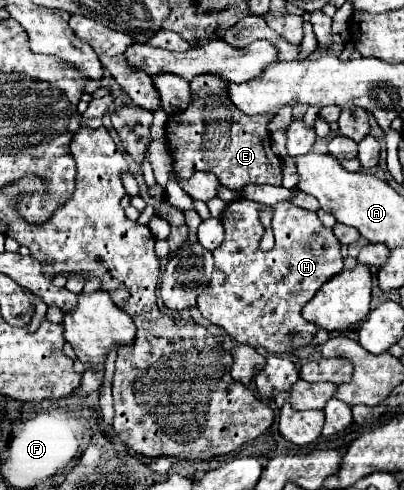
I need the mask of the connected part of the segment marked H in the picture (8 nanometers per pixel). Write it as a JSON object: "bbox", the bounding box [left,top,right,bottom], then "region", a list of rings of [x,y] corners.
{"bbox":[197,198,343,354],"region":[[[239,198],[227,204],[221,216],[221,222],[225,228],[225,240],[213,252],[213,258],[215,258],[213,278],[205,294],[199,296],[197,308],[203,314],[203,318],[207,318],[211,324],[225,328],[227,334],[241,344],[251,344],[253,348],[263,346],[267,352],[273,352],[273,354],[293,352],[297,348],[307,346],[311,342],[311,336],[317,332],[317,326],[309,324],[301,316],[301,310],[327,280],[331,280],[343,270],[343,256],[339,252],[341,244],[335,238],[333,230],[325,228],[319,222],[315,212],[303,210],[293,202],[279,202],[273,206],[273,224],[271,224],[271,230],[275,234],[275,246],[269,252],[263,252],[259,248],[259,242],[265,228],[259,220],[259,208],[261,206],[257,202],[251,202],[245,198]]]}

